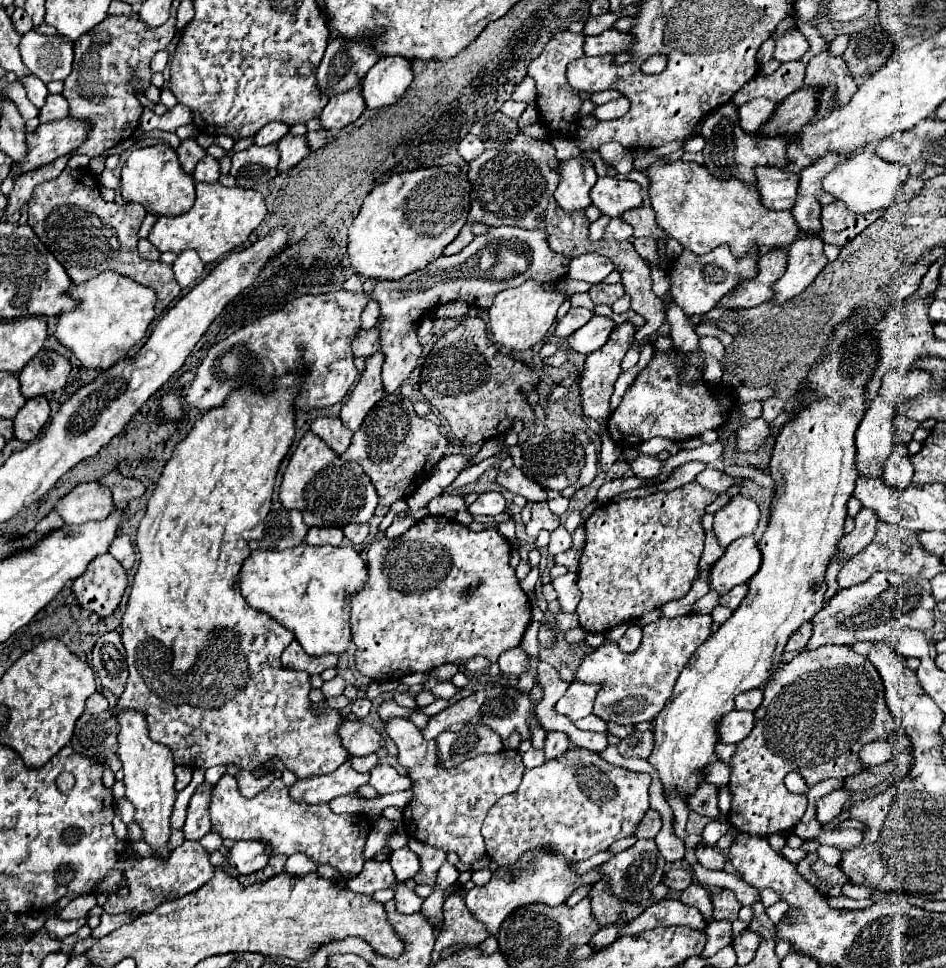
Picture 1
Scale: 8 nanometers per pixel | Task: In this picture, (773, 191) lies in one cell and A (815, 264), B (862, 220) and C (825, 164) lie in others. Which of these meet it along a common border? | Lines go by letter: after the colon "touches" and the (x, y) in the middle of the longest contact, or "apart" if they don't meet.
A: apart
B: apart
C: touches (796, 192)

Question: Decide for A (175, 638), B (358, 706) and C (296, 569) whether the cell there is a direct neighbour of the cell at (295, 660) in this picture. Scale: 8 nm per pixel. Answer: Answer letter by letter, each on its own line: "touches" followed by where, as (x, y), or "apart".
A: touches (290, 668)
B: apart
C: touches (311, 655)

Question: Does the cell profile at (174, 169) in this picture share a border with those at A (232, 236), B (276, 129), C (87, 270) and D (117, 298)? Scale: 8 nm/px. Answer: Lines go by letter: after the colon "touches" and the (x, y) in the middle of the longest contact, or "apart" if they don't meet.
A: touches (186, 210)
B: apart
C: touches (140, 205)
D: apart

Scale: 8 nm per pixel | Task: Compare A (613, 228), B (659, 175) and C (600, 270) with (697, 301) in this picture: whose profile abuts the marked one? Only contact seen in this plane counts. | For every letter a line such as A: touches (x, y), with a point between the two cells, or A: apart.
A: apart
B: touches (726, 245)
C: apart

